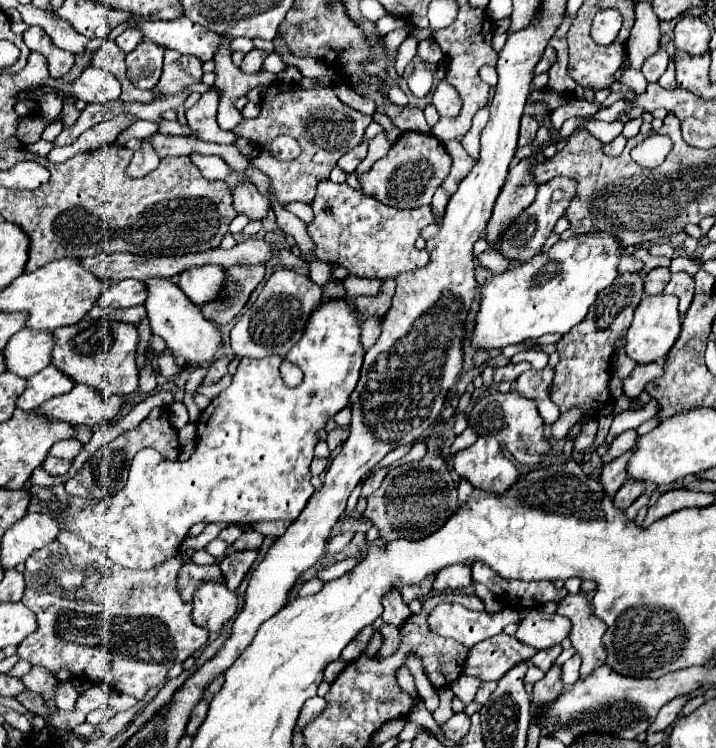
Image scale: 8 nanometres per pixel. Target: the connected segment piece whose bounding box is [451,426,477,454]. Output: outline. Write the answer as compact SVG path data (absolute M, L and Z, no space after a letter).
M467 426L465 432L455 438L455 442L453 442L453 446L451 446L451 454L463 450L463 446L469 446L471 442L475 442L475 438L477 438L477 432L475 432L471 426Z

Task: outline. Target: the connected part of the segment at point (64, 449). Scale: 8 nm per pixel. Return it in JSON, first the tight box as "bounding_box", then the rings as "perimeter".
{"bounding_box":[51,438,83,460],"perimeter":[[[69,438],[69,440],[59,440],[53,448],[51,448],[51,456],[57,456],[57,458],[67,458],[67,460],[73,460],[79,452],[83,450],[83,444],[77,440],[77,438]]]}

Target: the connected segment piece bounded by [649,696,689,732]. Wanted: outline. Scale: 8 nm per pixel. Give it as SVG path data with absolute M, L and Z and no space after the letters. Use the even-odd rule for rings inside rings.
M679 696L679 698L675 698L675 700L671 700L671 702L667 702L661 710L659 710L659 714L657 714L657 718L655 718L655 722L649 726L649 732L657 732L657 730L665 730L675 718L677 718L677 714L679 714L679 710L683 708L683 704L689 700L689 696Z

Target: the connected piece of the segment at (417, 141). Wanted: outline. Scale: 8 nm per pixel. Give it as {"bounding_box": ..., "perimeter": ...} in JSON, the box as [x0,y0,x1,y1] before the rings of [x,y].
{"bounding_box":[359,132,451,208],"perimeter":[[[403,132],[399,140],[391,146],[389,154],[373,164],[373,168],[359,176],[363,194],[391,206],[391,208],[419,208],[431,204],[435,190],[447,178],[451,168],[451,156],[445,146],[433,134]]]}

